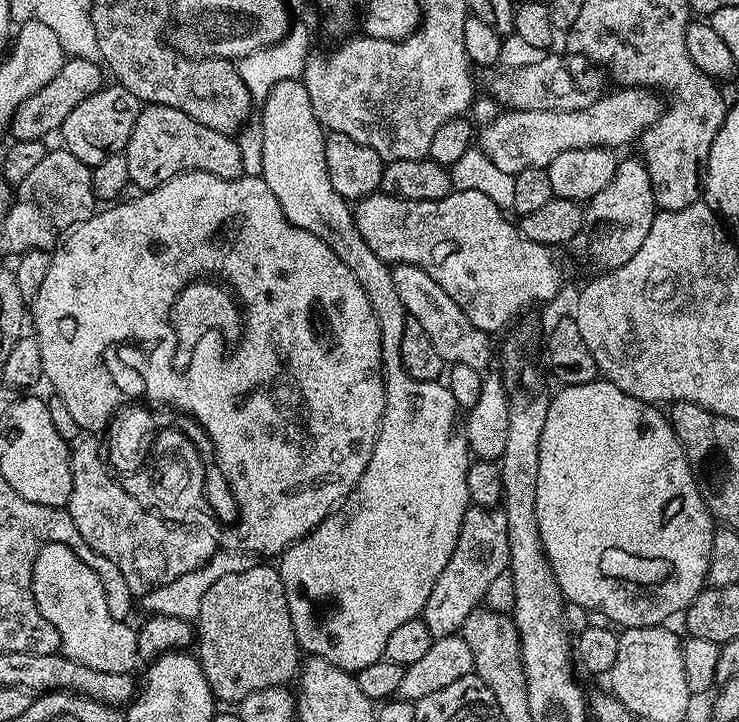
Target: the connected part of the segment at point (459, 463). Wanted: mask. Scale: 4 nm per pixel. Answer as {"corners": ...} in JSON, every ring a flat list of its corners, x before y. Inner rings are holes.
{"corners":[[381,335,380,345,382,354,380,363,384,378,384,413,380,419,380,433,376,436,374,454,370,454,370,462,356,483,356,488,344,499,343,504,335,512,322,521,310,534,306,534,298,542,294,542,278,557,278,567,282,586,286,590,286,602,290,606,290,622,294,622,294,634,300,644,301,653,308,656,320,656,339,668,355,674,362,670,362,666,370,666,370,662,384,659,386,642,390,642,390,634,394,634,397,626,402,622,417,619,426,606,426,598,430,598,430,590,434,590,434,582,438,582,438,574,446,570,446,562,450,562,450,554,454,554,454,546,458,542,458,534,462,530,462,518,470,507,467,486,467,472,470,463,468,439,464,433,461,421,456,421,458,409,454,402,454,394,450,394,447,383,440,380,415,380,406,374,400,364,400,338,399,335]]}

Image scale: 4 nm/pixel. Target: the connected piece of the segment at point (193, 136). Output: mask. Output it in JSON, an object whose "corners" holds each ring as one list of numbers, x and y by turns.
{"corners":[[170,106,141,107,123,155,130,166,130,181,140,190,162,186,183,172,205,172,223,180,236,180,244,175,242,150,236,136,210,130,202,126,202,122,194,122,194,118,182,114,182,110]]}

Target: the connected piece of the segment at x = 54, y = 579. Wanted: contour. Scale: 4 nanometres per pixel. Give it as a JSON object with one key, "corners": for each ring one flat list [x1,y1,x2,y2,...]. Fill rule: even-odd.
{"corners":[[49,543,38,550,32,571,32,593,38,610,42,610,42,618,56,628,58,648,63,655,94,670,133,671,132,667,138,661,137,629,110,614,100,576,90,570,90,566,86,566,86,562,70,550,70,546]]}

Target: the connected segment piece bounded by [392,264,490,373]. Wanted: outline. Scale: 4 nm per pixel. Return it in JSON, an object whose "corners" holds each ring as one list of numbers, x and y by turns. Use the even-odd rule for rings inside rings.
{"corners":[[397,264,392,268,392,277,394,290,398,290,399,307,404,307,408,311,407,315,420,323,422,330,426,330,430,342,434,342,434,350,438,350,441,358,449,365,471,366,481,373,489,367,489,333,478,330,478,326,474,326,470,318,466,318,454,298,450,298,450,294,446,294,446,290,442,290,442,286,438,286,438,282,434,282,434,278,426,274,426,270,409,264]]}

